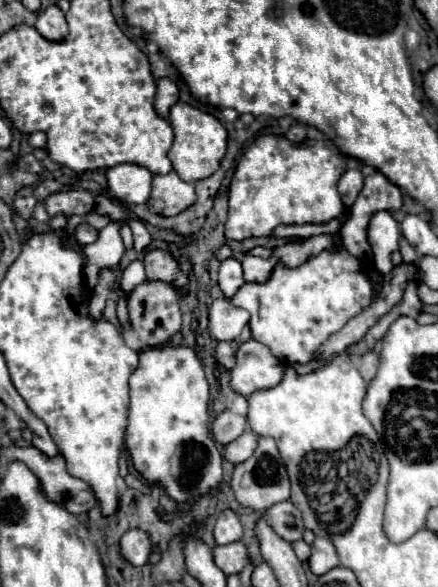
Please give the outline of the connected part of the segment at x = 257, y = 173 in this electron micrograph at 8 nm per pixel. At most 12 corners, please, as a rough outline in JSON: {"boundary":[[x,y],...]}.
{"boundary":[[259,136],[229,186],[227,240],[343,214],[343,154]]}

